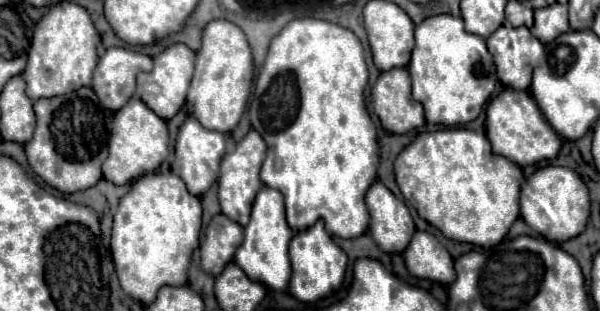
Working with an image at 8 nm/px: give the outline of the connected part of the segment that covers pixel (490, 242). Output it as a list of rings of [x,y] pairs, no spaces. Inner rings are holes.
[[[444,129],[434,133],[420,133],[396,159],[396,183],[404,195],[404,199],[418,211],[422,219],[442,231],[444,237],[472,243],[480,247],[498,245],[512,223],[520,217],[518,199],[520,199],[520,183],[514,177],[516,165],[500,155],[494,155],[486,135],[470,131],[470,129]]]

